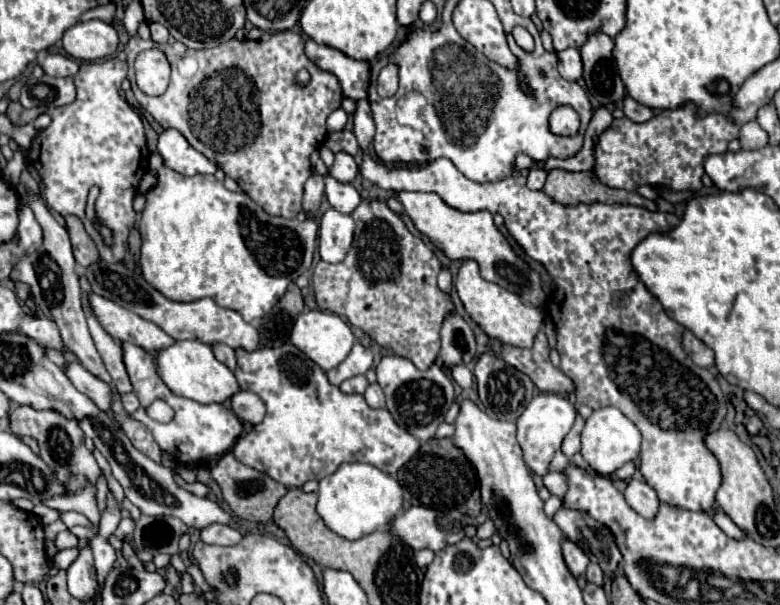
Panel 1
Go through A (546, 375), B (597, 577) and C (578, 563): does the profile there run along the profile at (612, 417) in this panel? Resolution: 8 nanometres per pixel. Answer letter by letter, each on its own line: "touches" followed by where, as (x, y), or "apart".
A: apart
B: apart
C: apart

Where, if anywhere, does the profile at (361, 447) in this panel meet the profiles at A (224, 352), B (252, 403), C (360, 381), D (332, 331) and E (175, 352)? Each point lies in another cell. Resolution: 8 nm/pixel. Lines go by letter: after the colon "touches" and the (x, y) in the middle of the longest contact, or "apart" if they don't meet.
A: touches (236, 360)
B: touches (261, 400)
C: touches (349, 393)
D: touches (307, 356)
E: touches (237, 380)

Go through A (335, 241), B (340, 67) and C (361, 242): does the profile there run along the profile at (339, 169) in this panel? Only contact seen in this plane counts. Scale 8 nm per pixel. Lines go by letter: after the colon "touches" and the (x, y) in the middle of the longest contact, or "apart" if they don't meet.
A: apart
B: apart
C: apart

